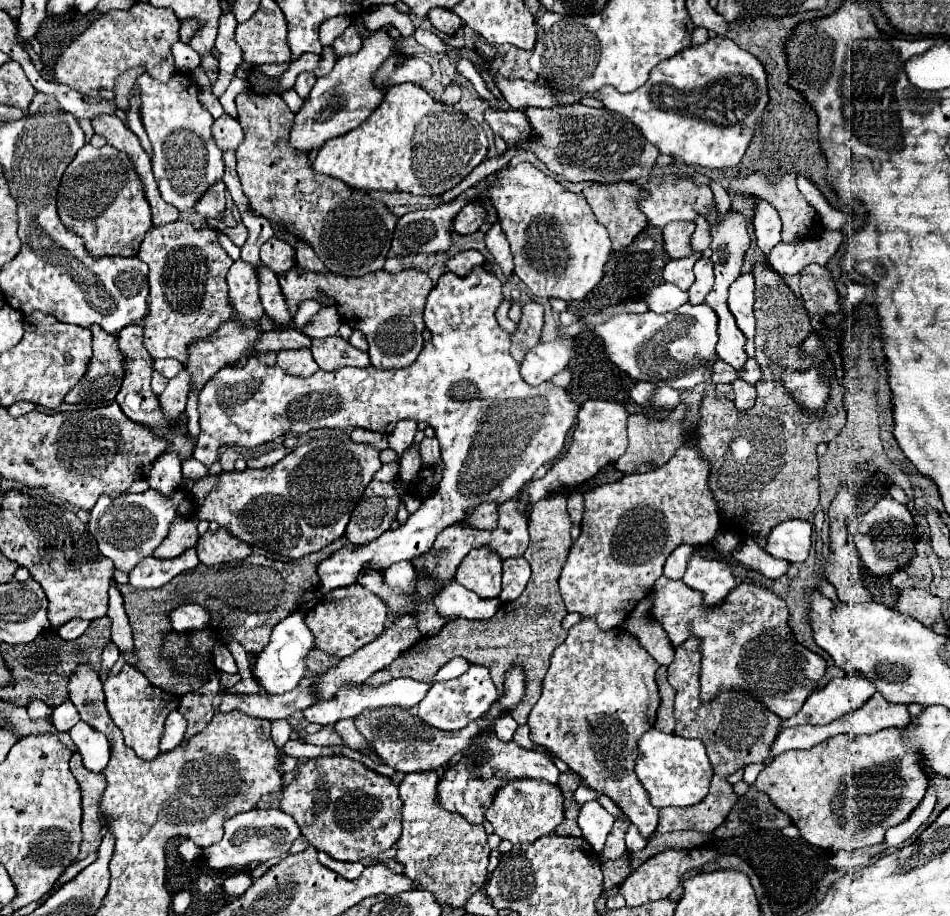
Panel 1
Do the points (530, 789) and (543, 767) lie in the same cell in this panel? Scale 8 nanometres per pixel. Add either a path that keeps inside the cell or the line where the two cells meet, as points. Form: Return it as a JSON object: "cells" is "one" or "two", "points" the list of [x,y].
{"cells":"two","points":[[486,820],[485,812],[487,808],[490,808],[498,787],[503,787],[503,784],[516,779],[541,779],[551,784],[557,784]]}

